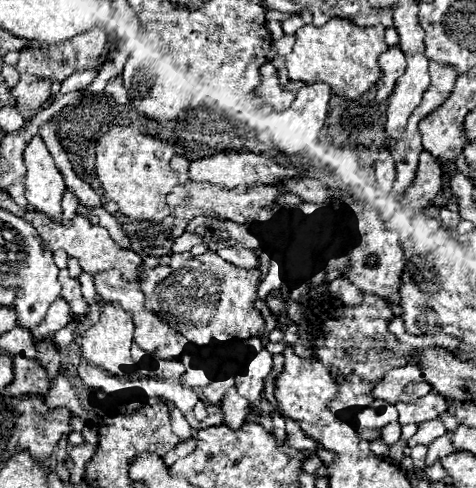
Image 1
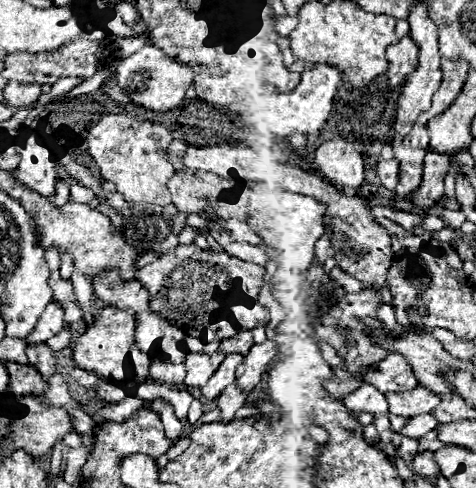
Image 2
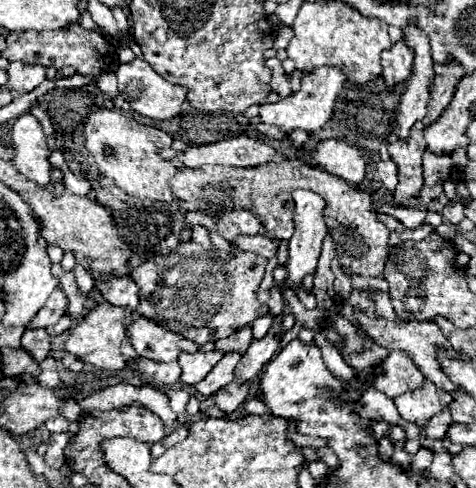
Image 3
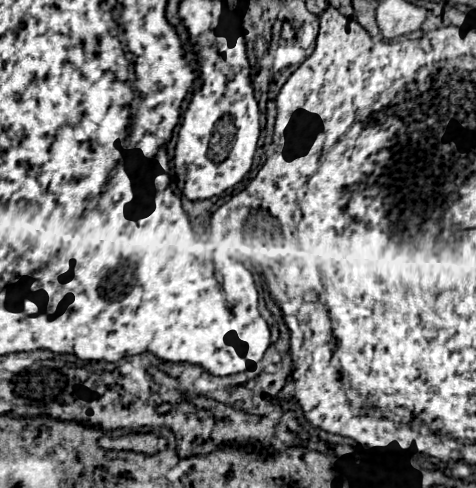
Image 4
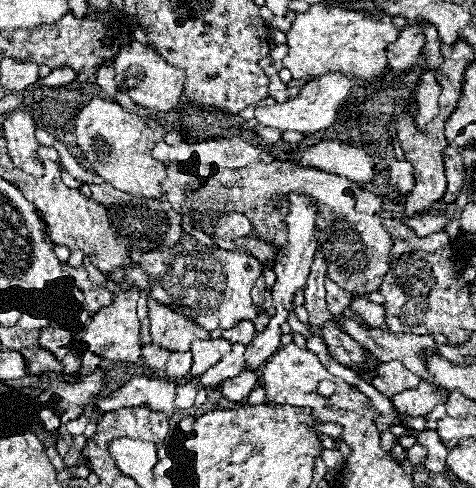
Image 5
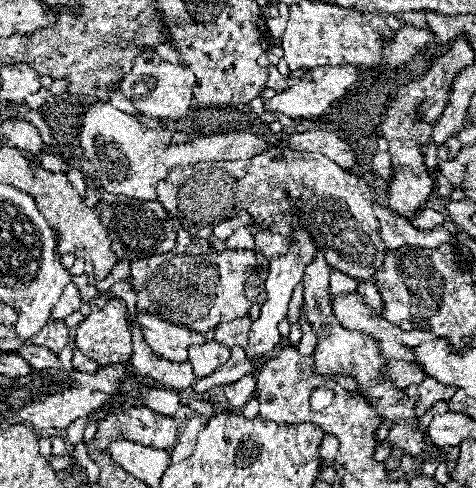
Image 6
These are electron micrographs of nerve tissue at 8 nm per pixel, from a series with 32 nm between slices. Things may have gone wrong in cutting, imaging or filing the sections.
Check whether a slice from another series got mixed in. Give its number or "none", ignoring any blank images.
4

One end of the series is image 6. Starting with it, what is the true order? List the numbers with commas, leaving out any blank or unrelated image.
6, 5, 3, 2, 1

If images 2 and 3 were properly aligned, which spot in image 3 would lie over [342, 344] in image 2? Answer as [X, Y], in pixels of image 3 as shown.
[346, 348]

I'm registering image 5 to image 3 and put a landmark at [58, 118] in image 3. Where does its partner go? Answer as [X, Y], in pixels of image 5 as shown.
[51, 115]

